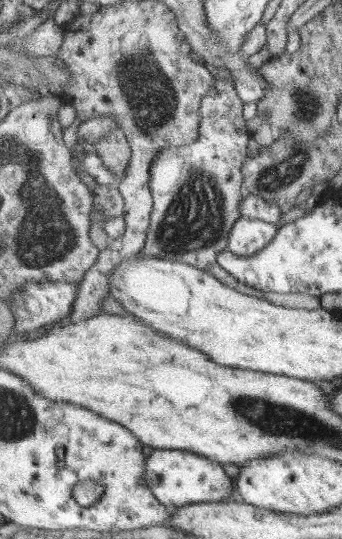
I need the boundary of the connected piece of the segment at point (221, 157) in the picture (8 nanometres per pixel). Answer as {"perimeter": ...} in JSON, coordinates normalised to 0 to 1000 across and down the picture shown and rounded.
{"perimeter":[[[629,145],[626,167],[591,186],[591,226],[585,230],[585,256],[561,267],[544,267],[538,271],[497,271],[482,278],[474,278],[471,286],[450,297],[442,310],[442,354],[447,360],[450,384],[447,397],[442,399],[442,419],[436,425],[436,440],[430,442],[421,462],[406,469],[409,475],[462,475],[474,482],[500,482],[500,486],[532,486],[558,494],[573,494],[582,501],[608,503],[608,497],[635,488],[637,471],[646,471],[664,462],[670,453],[670,440],[681,427],[684,416],[708,404],[699,384],[719,367],[725,353],[713,343],[713,319],[711,306],[722,297],[725,286],[725,263],[731,263],[731,239],[725,226],[713,223],[713,186],[702,182],[696,167],[690,167],[690,154],[667,150],[661,147]]]}

